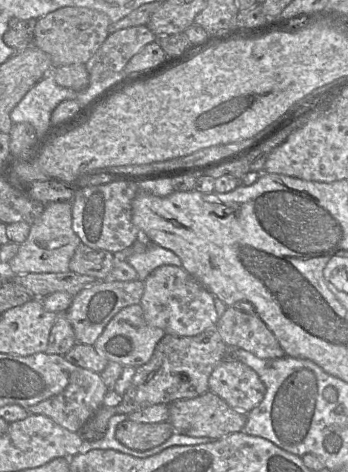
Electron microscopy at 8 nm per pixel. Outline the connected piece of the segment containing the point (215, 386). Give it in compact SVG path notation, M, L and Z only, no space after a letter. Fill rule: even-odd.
M223 360L209 377L209 390L230 407L248 413L261 403L266 387L258 374L240 360Z

